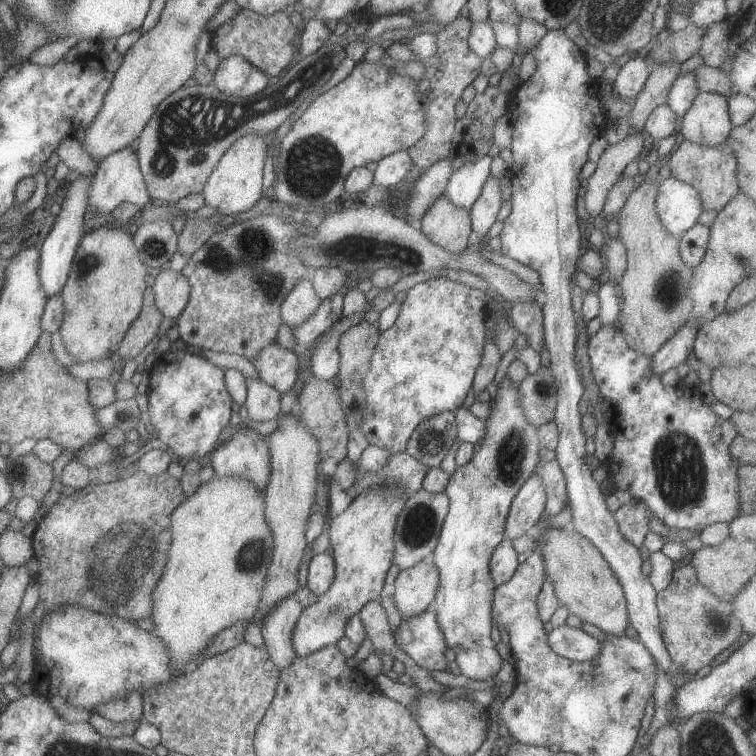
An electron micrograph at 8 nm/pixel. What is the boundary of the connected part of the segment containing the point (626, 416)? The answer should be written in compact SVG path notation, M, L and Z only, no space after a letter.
M614 324L608 326L601 326L596 334L592 335L589 340L588 356L594 381L598 385L601 396L607 398L612 402L612 405L618 409L611 420L611 427L614 435L614 450L608 459L608 478L611 485L616 489L630 490L633 498L644 500L648 504L648 508L652 513L663 522L664 525L672 529L686 529L700 533L706 526L716 523L729 523L732 522L738 515L740 515L740 482L738 482L738 467L741 465L732 454L730 454L730 446L734 442L734 438L738 436L736 426L730 420L726 420L718 414L714 414L714 410L710 408L700 391L697 388L690 388L686 385L685 388L680 388L677 383L676 386L664 386L662 383L662 374L656 374L652 370L652 357L644 354L638 354L636 350L632 350L622 334L622 330L618 330Z

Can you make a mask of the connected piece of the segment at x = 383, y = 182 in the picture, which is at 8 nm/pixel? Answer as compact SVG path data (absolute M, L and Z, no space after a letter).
M406 150L385 156L378 161L378 166L373 172L373 184L386 189L389 186L395 186L412 172L414 165Z

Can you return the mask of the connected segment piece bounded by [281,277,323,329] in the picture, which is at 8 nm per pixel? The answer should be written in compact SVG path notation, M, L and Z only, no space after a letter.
M310 277L301 279L288 293L281 306L281 317L290 328L298 328L312 316L323 300L318 298Z

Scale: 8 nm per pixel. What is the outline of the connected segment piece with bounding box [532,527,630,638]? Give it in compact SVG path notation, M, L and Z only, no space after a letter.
M535 527L532 533L536 537L536 542L538 542L533 552L542 554L546 578L554 584L554 592L556 592L561 604L568 607L570 614L575 614L583 622L589 622L592 626L598 626L605 634L612 634L612 636L618 636L618 638L624 636L626 628L630 624L625 592L620 580L618 580L602 553L588 538L584 538L582 534L578 534L573 529L546 528L546 530L542 530L542 528L539 528L537 531L537 527Z

